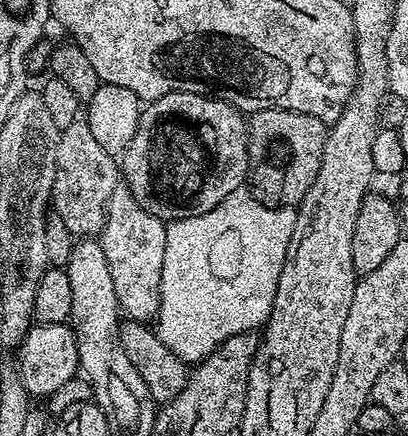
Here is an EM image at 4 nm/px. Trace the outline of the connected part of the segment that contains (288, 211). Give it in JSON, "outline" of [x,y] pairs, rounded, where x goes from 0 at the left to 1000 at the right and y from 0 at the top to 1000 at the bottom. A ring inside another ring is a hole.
{"outline":[[[588,433],[561,443],[532,479],[512,479],[512,489],[493,489],[483,498],[453,498],[409,511],[404,544],[404,599],[395,617],[395,654],[390,656],[390,718],[375,741],[375,757],[402,787],[407,800],[419,803],[458,837],[475,837],[498,826],[500,814],[527,803],[574,768],[603,768],[637,757],[640,736],[652,734],[669,709],[669,681],[679,672],[679,644],[694,624],[694,578],[708,562],[708,544],[718,544],[725,477],[721,475],[654,475],[632,466],[613,436]]]}

